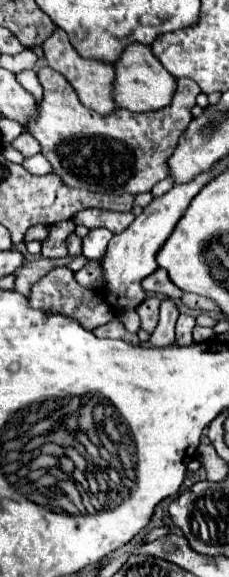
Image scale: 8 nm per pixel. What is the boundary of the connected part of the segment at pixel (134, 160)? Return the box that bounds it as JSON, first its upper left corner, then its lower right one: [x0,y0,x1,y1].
[26,67,200,195]

